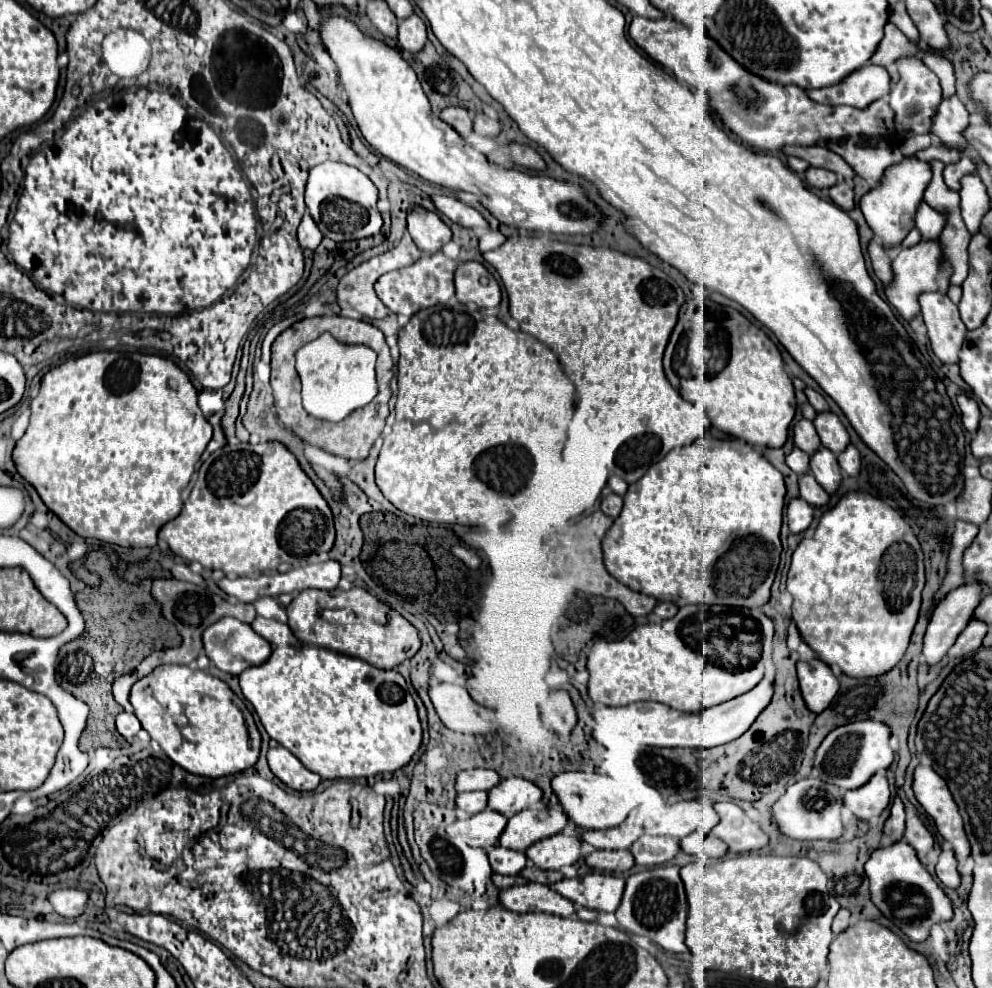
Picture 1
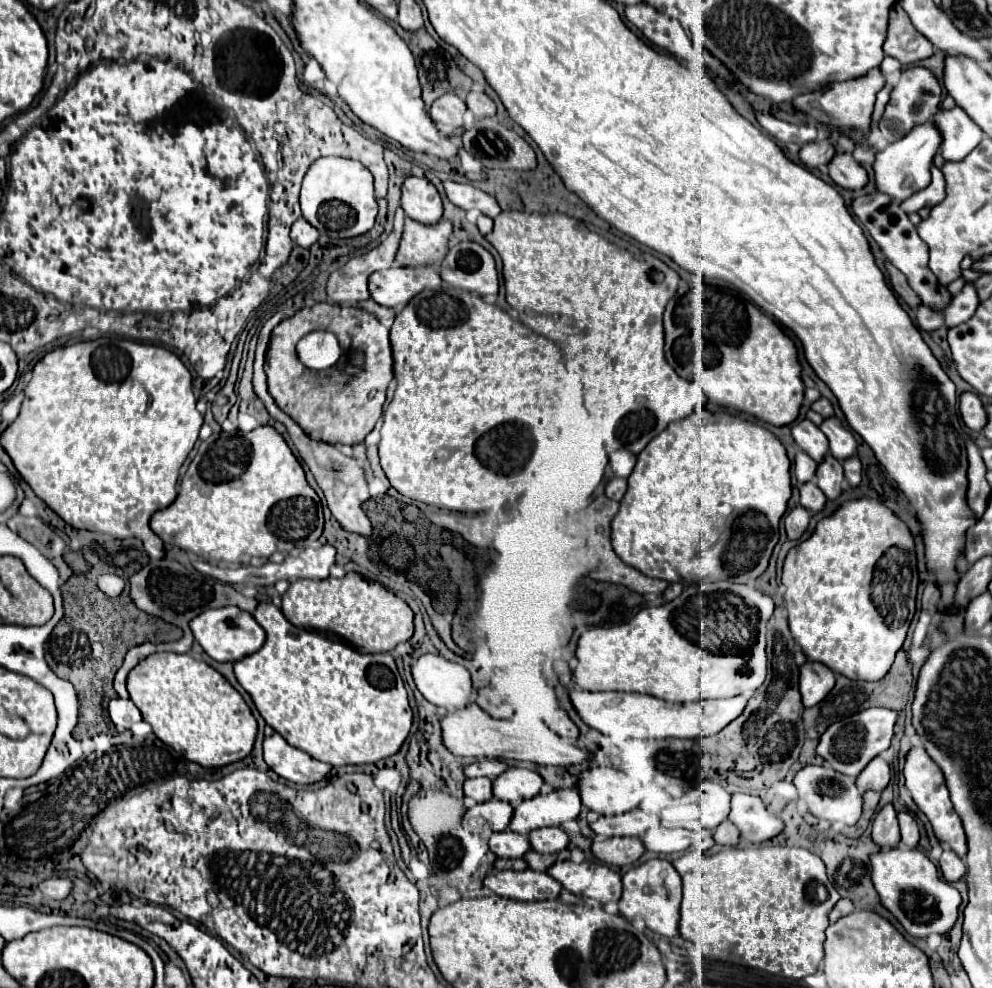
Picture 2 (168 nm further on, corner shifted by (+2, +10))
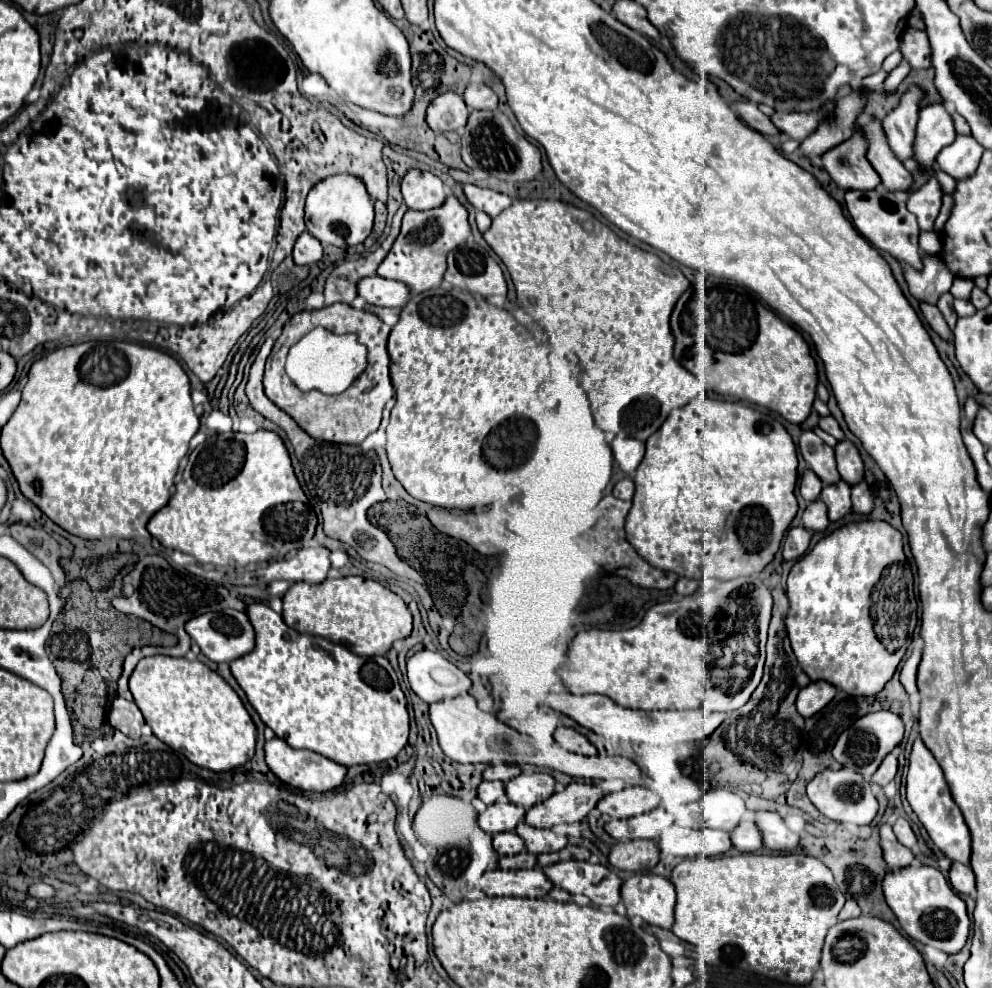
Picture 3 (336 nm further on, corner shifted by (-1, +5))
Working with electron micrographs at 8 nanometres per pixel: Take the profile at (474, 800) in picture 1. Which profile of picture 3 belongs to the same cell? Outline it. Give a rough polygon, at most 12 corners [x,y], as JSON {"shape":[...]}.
{"shape":[[482,781],[478,797],[492,805],[504,795],[502,781]]}

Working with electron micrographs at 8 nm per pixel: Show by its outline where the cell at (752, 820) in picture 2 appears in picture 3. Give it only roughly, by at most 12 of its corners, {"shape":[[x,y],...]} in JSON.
{"shape":[[754,811],[752,821],[768,849],[792,851],[798,835],[772,811]]}

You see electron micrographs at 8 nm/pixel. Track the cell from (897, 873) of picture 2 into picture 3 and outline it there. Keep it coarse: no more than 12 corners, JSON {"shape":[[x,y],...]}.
{"shape":[[930,865],[888,871],[886,903],[910,939],[958,953],[966,903]]}

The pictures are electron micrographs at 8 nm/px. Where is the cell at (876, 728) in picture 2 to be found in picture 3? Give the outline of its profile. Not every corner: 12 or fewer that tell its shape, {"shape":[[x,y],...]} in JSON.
{"shape":[[892,711],[868,713],[832,749],[842,767],[870,779],[902,741]]}

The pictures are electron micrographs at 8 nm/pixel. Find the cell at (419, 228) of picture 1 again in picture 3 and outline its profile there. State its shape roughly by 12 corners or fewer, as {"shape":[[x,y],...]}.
{"shape":[[410,169],[402,179],[412,211],[444,205],[446,187],[430,171]]}

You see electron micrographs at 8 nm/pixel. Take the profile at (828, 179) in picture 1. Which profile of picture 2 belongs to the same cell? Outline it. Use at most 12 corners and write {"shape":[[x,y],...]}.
{"shape":[[831,138],[813,140],[799,150],[809,168],[825,168],[835,146]]}

